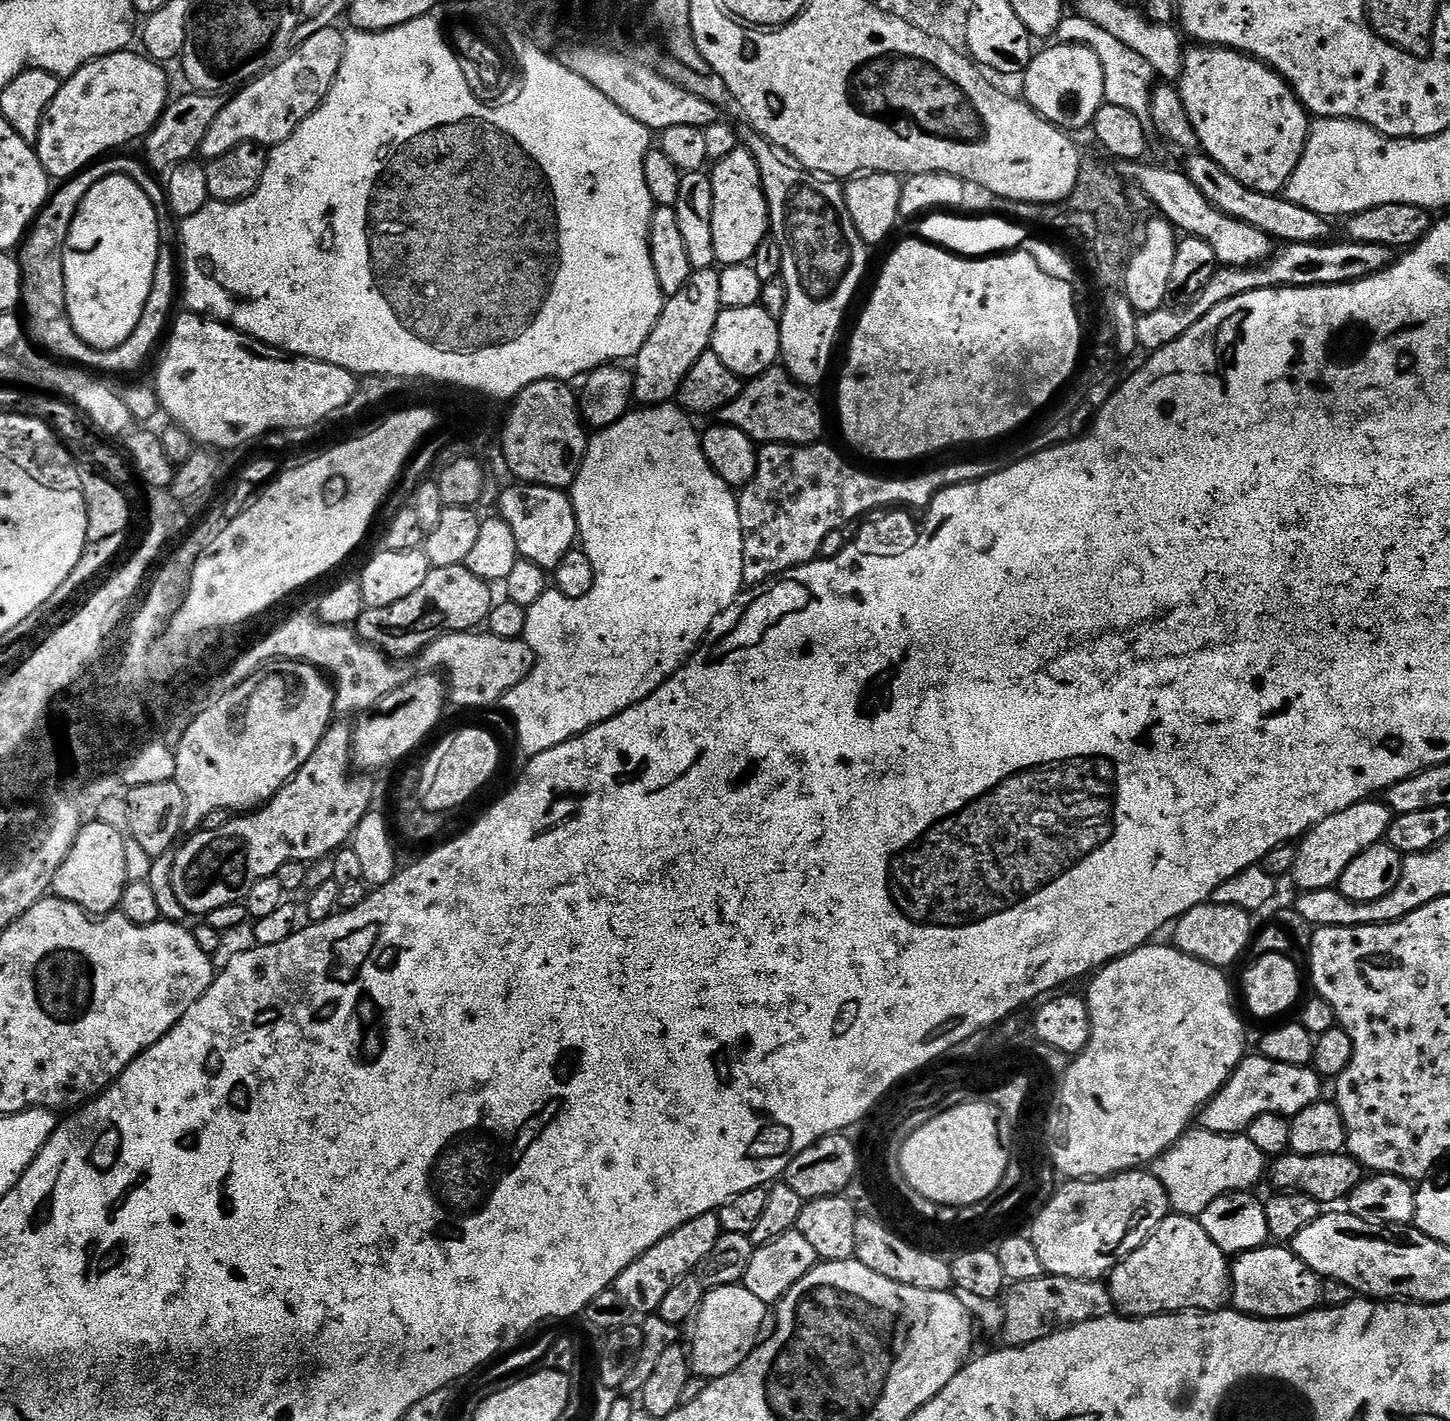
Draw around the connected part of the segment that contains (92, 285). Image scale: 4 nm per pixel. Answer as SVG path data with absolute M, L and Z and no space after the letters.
M122 175L102 178L86 194L64 247L68 317L82 342L98 350L122 346L150 298L162 241L162 221L138 182Z

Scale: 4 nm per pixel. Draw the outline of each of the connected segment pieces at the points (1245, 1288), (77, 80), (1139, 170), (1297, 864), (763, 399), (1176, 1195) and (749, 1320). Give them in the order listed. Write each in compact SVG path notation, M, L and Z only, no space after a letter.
M1265 1246L1244 1252L1231 1261L1230 1271L1230 1304L1235 1311L1243 1312L1245 1316L1259 1316L1261 1320L1289 1320L1292 1316L1303 1316L1305 1312L1313 1311L1321 1303L1321 1277L1314 1270L1310 1270L1310 1266L1306 1266L1306 1262L1302 1262L1302 1258L1298 1258L1291 1247Z
M125 50L92 60L61 83L58 94L54 94L54 102L50 102L42 118L42 126L38 130L34 145L42 166L53 181L66 181L79 174L89 164L123 149L120 148L123 144L136 139L139 141L160 121L160 115L170 103L165 65L137 52Z
M1121 163L1119 175L1125 181L1133 180L1144 191L1145 198L1160 211L1157 213L1173 228L1179 230L1184 236L1197 236L1202 238L1202 242L1210 242L1210 247L1214 249L1216 255L1217 265L1226 268L1250 268L1263 264L1271 258L1274 251L1272 237L1238 218L1230 218L1230 214L1215 208L1179 167L1163 168L1160 164L1148 163Z
M1369 798L1338 814L1330 814L1330 818L1318 822L1304 833L1290 873L1290 880L1297 884L1300 892L1336 888L1342 878L1342 870L1346 870L1346 866L1350 866L1350 862L1354 862L1362 850L1370 850L1370 846L1381 843L1387 837L1394 813L1387 803L1380 801L1379 804L1378 801Z
M773 366L760 376L751 377L741 387L740 397L718 413L719 423L729 424L755 440L757 445L817 443L824 432L820 404L805 385L797 384L783 367Z
M1196 1126L1185 1132L1184 1137L1174 1146L1170 1146L1157 1160L1152 1161L1150 1171L1153 1176L1162 1182L1162 1186L1168 1195L1168 1206L1173 1213L1182 1216L1199 1217L1214 1198L1218 1198L1227 1192L1246 1192L1255 1189L1255 1184L1266 1176L1266 1157L1254 1142L1250 1142L1247 1135L1237 1134L1234 1136L1223 1136L1214 1134L1210 1130Z
M743 1283L707 1289L700 1311L696 1313L691 1325L691 1375L711 1382L733 1372L751 1354L761 1339L765 1331L764 1319L767 1316L769 1319L769 1305L764 1304L762 1298L750 1294L750 1290L745 1288Z

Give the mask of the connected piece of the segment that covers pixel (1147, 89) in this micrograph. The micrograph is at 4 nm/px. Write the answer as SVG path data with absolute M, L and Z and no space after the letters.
M1068 14L1060 20L1055 39L1061 44L1084 45L1098 57L1103 68L1104 101L1112 106L1125 107L1126 110L1138 116L1145 128L1151 127L1150 104L1156 75L1150 62L1135 53L1124 42L1119 42L1108 30L1100 24L1090 22L1085 16Z

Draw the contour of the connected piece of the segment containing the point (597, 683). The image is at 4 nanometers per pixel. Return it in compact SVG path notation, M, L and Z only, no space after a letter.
M672 402L644 406L629 411L618 423L599 429L588 441L588 453L582 462L580 473L576 475L576 481L571 486L570 495L576 511L579 543L590 558L590 566L594 566L594 590L590 590L586 598L577 600L550 590L542 594L542 598L538 598L534 606L527 608L526 630L522 638L528 643L530 650L534 650L536 665L525 680L518 682L514 690L505 694L502 701L502 708L512 715L512 720L516 723L516 740L525 752L525 757L531 758L546 750L554 750L554 746L562 746L562 742L573 740L654 694L654 690L661 688L700 647L720 613L740 599L741 591L745 587L742 574L744 535L740 521L740 502L734 489L710 466L704 453L701 433L698 428L696 432L695 426L687 419L691 420L679 405Z

